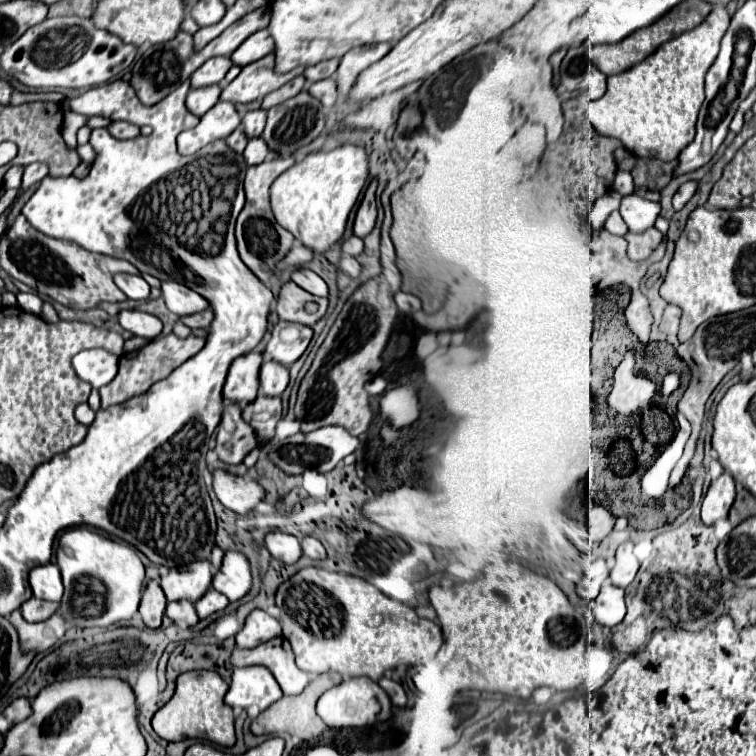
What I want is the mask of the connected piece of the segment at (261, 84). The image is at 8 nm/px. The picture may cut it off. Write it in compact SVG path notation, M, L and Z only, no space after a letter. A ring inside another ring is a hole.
M273 54L267 58L261 58L253 64L247 64L241 74L223 88L221 100L233 102L233 104L249 104L255 100L263 100L269 92L281 88L285 82L291 82L293 78L301 76L303 68L291 70L289 74L273 74Z

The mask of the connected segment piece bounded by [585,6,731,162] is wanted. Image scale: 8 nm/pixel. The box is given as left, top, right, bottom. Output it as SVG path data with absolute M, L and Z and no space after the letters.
M715 6L701 26L663 44L631 70L609 76L605 96L589 102L585 110L597 134L621 140L623 148L633 156L657 158L663 162L675 160L681 150L693 142L697 110L705 100L703 78L717 58L719 42L729 28L729 20L727 10Z

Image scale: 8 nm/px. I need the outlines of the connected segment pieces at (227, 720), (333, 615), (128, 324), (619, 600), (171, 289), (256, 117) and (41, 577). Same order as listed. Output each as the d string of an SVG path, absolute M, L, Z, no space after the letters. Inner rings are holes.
M199 670L181 674L177 678L173 698L161 710L155 712L153 730L167 742L177 742L185 738L205 738L213 744L231 748L235 744L235 730L233 730L233 712L223 702L227 688L229 686L221 680L217 672Z
M309 566L285 580L279 586L275 600L277 608L281 610L279 620L283 626L283 636L293 646L297 666L311 674L339 672L343 676L367 676L377 682L389 668L395 668L399 664L413 664L425 658L435 658L443 644L441 628L435 622L419 618L413 608L385 596L375 586L357 576Z
M123 310L119 312L119 324L123 326L123 330L131 332L133 336L141 336L141 338L155 338L163 324L159 318L155 318L153 314L147 312L139 312L139 310Z
M605 584L599 592L599 596L591 602L591 612L595 620L603 626L615 626L625 616L625 592L613 584Z
M173 280L161 282L161 298L163 298L167 310L177 316L195 314L209 306L205 302L205 298L201 298L197 292L189 290L187 286L183 286L179 282L173 282Z
M265 110L247 112L245 118L243 118L243 122L241 122L243 134L247 138L259 138L263 134L263 128L265 128L265 118L267 118L267 112Z
M49 562L49 564L33 568L29 574L29 584L33 588L35 598L49 600L49 602L61 602L63 584L61 584L61 572L57 564Z

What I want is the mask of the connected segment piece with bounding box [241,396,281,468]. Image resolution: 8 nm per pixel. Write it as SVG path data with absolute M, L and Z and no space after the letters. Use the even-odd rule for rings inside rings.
M257 396L249 406L243 406L241 416L255 430L255 436L257 436L257 442L259 442L259 446L253 448L243 458L243 464L247 468L251 468L251 466L257 464L263 446L269 444L273 440L273 436L275 436L275 426L277 426L277 422L281 418L281 398Z

